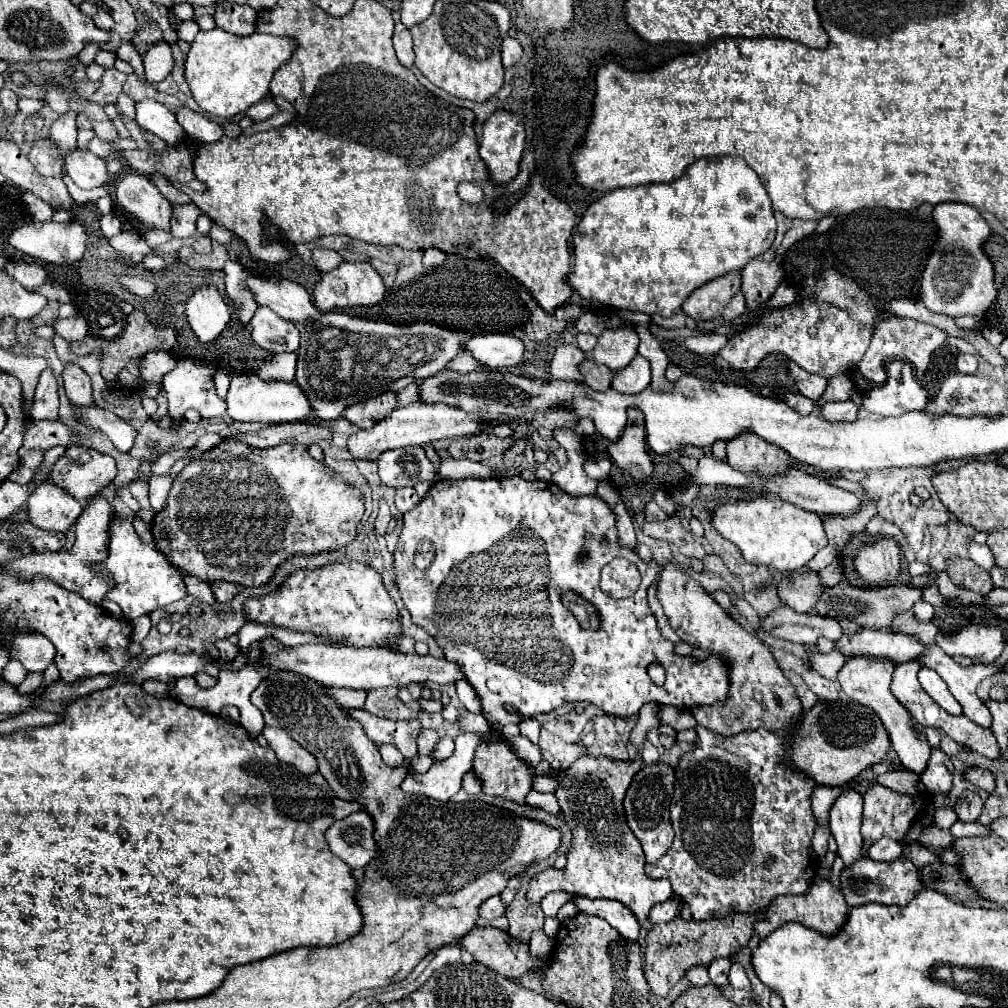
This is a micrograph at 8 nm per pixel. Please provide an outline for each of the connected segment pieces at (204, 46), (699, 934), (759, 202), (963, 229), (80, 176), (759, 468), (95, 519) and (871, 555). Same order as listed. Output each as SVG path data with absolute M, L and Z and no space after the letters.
M221 28L203 32L199 30L191 50L187 54L185 60L185 80L189 84L189 90L195 98L195 102L199 104L199 108L211 116L219 116L225 120L231 120L233 116L245 112L251 104L261 102L265 98L265 94L269 92L269 82L273 78L275 68L279 68L281 64L285 64L291 54L295 52L295 44L291 40L279 38L279 36L269 36L269 34L251 34L251 36L233 36Z
M753 912L753 914L731 914L731 916L725 916L725 918L707 920L707 922L695 922L695 920L685 922L683 918L675 918L675 920L671 920L669 924L653 926L653 928L647 932L647 936L645 936L647 948L645 948L645 966L643 966L643 974L645 974L645 978L647 978L647 984L649 984L651 992L653 992L655 996L663 996L663 998L665 998L665 996L669 994L669 990L685 976L685 972L687 972L689 968L693 968L693 966L709 966L715 958L719 958L719 956L721 956L721 958L729 958L729 956L733 956L737 950L745 948L745 946L749 944L751 936L755 934L755 928L753 928L755 920L757 920L757 916L755 916L755 912Z
M721 156L719 164L717 160L701 158L675 182L615 188L595 200L575 228L575 266L569 274L569 284L579 296L605 306L673 316L693 290L727 272L743 270L749 260L767 252L773 240L775 218L771 198L747 162L739 156Z
M943 202L935 206L933 220L937 224L937 240L931 246L927 266L921 278L921 300L937 314L983 316L993 304L997 290L993 282L993 264L987 258L983 244L991 236L991 228L977 208L961 202Z
M75 146L71 152L67 152L65 172L73 178L73 182L77 186L81 186L85 190L105 186L109 182L105 160L79 146Z
M751 432L729 440L727 462L731 464L731 468L743 474L759 474L761 478L783 476L787 474L787 470L795 468L787 452L765 442L759 436L753 436Z
M91 498L77 520L77 540L75 540L73 548L69 548L65 552L43 552L43 554L35 552L31 556L25 556L25 558L19 558L19 560L7 564L5 568L11 570L11 574L23 576L29 580L39 574L47 576L47 578L55 580L57 584L61 584L63 588L77 592L85 600L99 604L111 588L111 576L107 576L107 572L95 572L91 568L91 564L99 564L99 560L107 558L107 528L109 528L109 524L111 524L109 502L103 498Z
M883 538L877 544L861 546L855 558L855 570L869 584L895 580L899 576L899 554L899 544L893 538Z

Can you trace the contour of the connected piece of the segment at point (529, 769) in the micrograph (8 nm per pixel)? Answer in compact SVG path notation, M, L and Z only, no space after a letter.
M493 740L493 742L487 742L487 744L481 744L475 752L475 760L473 760L473 770L477 774L477 778L481 780L483 784L483 792L487 794L493 794L493 796L505 796L509 800L515 800L519 804L525 802L525 796L527 792L533 788L531 786L531 778L535 774L545 774L545 776L555 776L551 774L551 768L549 764L543 760L539 766L529 766L525 764L523 760L519 760L515 756L515 752L509 748L509 744L505 740Z

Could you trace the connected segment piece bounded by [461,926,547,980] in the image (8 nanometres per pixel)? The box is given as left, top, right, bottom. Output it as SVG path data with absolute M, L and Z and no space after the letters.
M475 926L469 934L463 936L461 940L461 948L465 948L469 954L473 954L473 958L487 966L487 968L493 968L493 972L505 976L505 978L521 978L523 974L527 972L535 972L539 968L543 968L547 964L547 960L543 958L537 958L529 952L529 942L527 940L521 940L521 938L511 938L509 932L505 930L497 930L497 928L491 928L491 926Z

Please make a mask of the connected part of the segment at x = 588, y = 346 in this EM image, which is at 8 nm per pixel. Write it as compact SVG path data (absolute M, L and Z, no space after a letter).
M579 332L575 338L577 338L577 346L579 346L583 352L591 352L593 346L595 346L595 342L597 342L597 338L595 338L593 334L583 334L583 332Z

